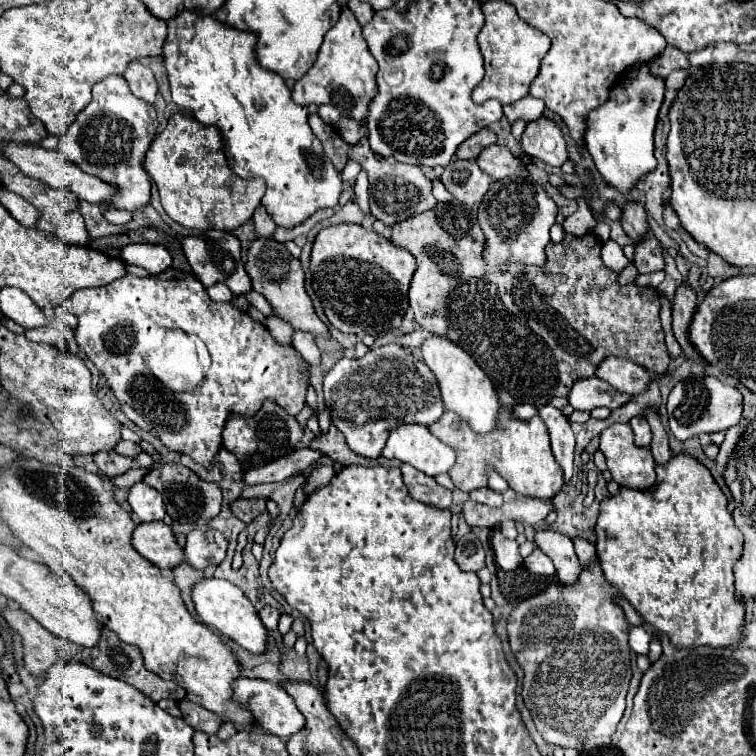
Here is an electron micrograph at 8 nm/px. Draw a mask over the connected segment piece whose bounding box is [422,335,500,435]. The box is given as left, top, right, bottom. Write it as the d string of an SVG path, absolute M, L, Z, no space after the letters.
M432 335L422 345L422 357L424 357L424 363L428 365L428 369L432 369L434 377L440 385L440 393L442 393L442 401L444 401L446 409L458 413L462 417L462 421L466 421L466 425L474 429L474 433L484 435L484 433L490 433L492 429L496 429L496 415L500 413L496 389L494 389L492 381L488 379L488 375L474 363L474 359L464 349L460 349L446 337Z

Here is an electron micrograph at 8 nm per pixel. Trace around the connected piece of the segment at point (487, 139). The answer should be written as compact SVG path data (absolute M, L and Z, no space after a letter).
M480 129L480 133L474 133L468 141L464 141L464 145L460 145L460 149L456 151L456 159L472 161L472 159L478 157L478 153L484 147L488 147L492 143L496 143L496 135L492 131L488 131L488 129Z

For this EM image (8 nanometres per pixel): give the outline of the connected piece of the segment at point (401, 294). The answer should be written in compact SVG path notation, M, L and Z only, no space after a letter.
M342 223L336 227L322 229L312 245L310 255L310 273L312 273L312 289L322 303L324 315L328 321L346 335L374 335L380 337L390 329L402 325L402 317L408 309L408 285L416 271L414 255L406 249L392 245L388 239L374 231L366 231L354 223Z

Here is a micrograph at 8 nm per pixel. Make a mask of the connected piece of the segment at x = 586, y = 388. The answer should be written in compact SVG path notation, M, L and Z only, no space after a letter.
M596 377L576 381L576 385L572 385L568 393L568 403L572 405L572 409L578 409L578 411L592 411L596 407L616 409L624 405L628 399L630 395L618 393L614 387L610 387L608 383Z

